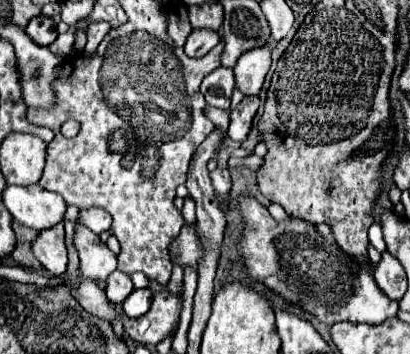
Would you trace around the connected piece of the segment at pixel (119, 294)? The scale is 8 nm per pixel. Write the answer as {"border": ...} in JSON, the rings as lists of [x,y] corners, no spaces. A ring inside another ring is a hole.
{"border":[[[113,271],[109,277],[107,277],[107,297],[113,301],[113,303],[123,303],[125,297],[133,291],[133,283],[129,279],[127,273],[121,273],[121,271]]]}

